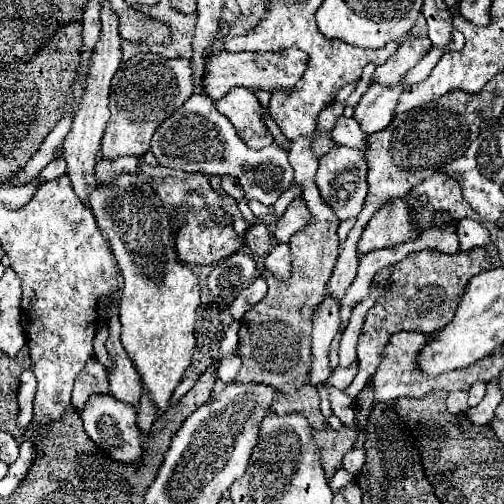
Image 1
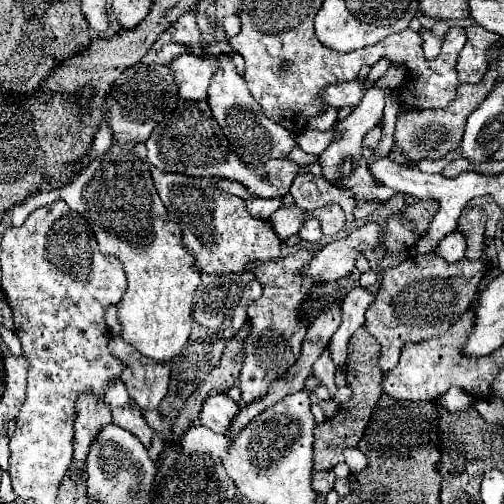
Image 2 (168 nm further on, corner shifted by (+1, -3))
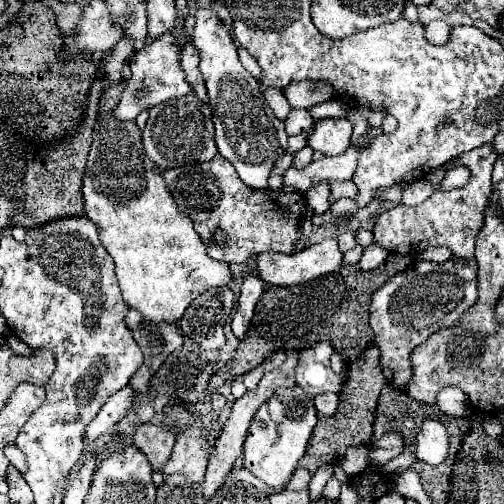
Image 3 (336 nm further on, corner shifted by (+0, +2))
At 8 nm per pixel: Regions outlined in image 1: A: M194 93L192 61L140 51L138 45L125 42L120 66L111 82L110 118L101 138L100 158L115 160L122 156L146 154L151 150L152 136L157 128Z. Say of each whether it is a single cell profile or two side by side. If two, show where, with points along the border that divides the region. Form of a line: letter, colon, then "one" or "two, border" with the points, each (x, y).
A: one

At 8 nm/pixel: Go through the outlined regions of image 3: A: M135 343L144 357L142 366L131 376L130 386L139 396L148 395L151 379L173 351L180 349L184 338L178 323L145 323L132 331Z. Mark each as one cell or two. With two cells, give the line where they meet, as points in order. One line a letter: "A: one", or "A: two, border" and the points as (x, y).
A: one

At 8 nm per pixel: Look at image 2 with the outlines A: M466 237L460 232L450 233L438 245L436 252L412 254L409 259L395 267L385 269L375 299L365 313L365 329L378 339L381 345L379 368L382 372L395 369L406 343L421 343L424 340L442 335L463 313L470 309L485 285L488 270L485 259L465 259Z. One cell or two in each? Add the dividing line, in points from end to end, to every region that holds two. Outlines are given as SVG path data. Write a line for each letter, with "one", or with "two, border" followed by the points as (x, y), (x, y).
A: two, border (436, 252), (448, 261), (463, 258)

